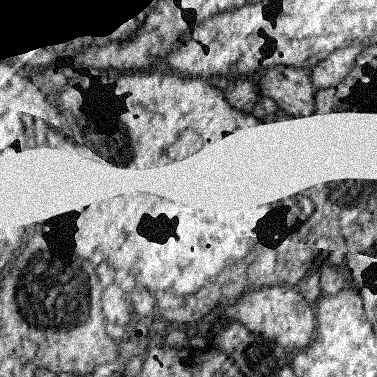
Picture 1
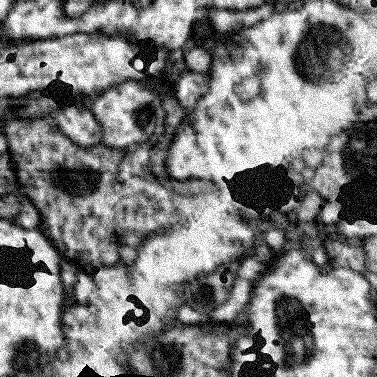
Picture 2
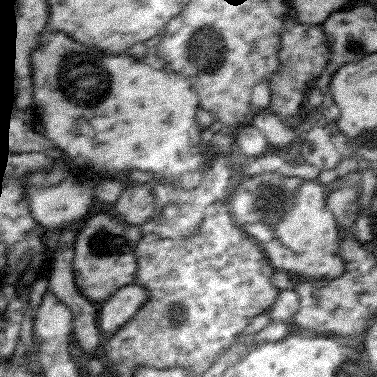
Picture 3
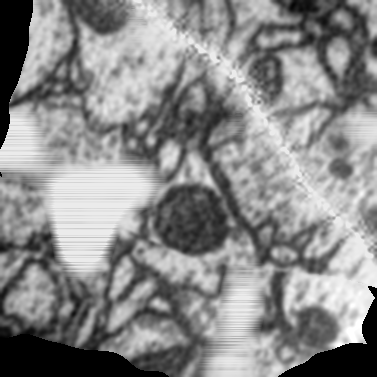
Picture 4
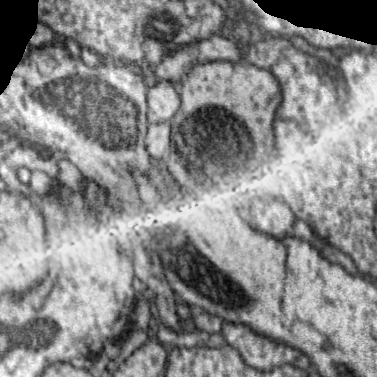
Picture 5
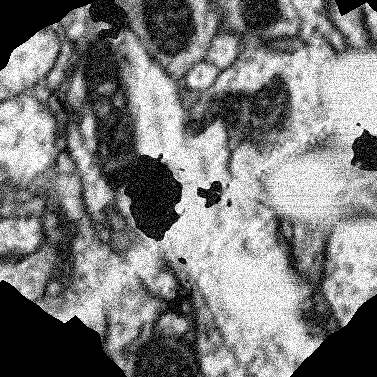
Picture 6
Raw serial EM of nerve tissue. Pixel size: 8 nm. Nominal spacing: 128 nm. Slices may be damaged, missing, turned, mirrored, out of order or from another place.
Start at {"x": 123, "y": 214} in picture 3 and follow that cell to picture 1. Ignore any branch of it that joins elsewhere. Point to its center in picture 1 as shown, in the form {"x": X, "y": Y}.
{"x": 241, "y": 93}

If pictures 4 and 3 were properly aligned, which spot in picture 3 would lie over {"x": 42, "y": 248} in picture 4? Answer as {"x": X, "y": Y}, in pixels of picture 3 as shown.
{"x": 330, "y": 91}

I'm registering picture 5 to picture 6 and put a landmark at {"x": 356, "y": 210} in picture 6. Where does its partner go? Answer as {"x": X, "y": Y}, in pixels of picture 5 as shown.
{"x": 371, "y": 180}

